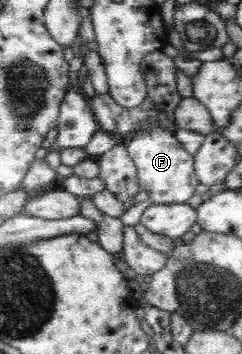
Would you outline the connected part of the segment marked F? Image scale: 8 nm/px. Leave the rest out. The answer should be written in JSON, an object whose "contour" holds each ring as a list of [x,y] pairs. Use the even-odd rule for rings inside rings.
{"contour":[[[157,126],[140,127],[128,136],[124,145],[127,155],[136,167],[139,190],[147,192],[148,199],[150,199],[153,203],[185,203],[186,200],[192,196],[194,187],[199,183],[196,180],[193,169],[193,155],[188,154],[188,152],[180,146],[177,138],[174,138],[173,133]]]}

